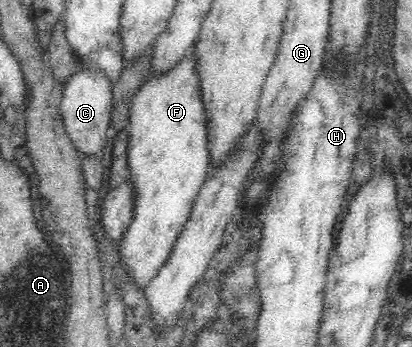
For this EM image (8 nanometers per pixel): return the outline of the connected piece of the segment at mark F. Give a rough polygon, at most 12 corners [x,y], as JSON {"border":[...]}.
{"border":[[197,51],[130,105],[125,269],[148,284],[210,170]]}

